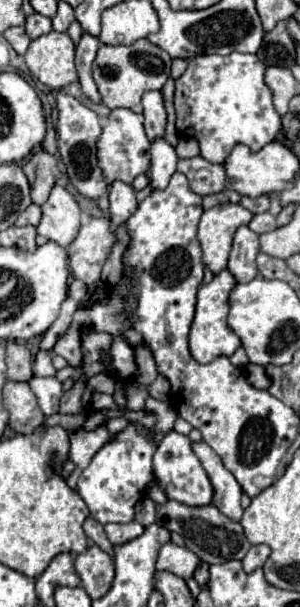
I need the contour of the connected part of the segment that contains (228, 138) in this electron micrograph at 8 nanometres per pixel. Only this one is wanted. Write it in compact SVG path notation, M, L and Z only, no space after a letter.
M198 55L176 81L176 129L200 141L200 155L206 161L224 163L236 143L258 151L274 141L282 121L272 105L270 87L264 83L264 71L266 67L256 55Z

